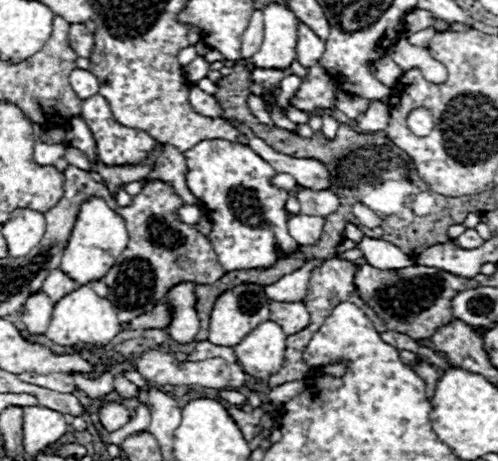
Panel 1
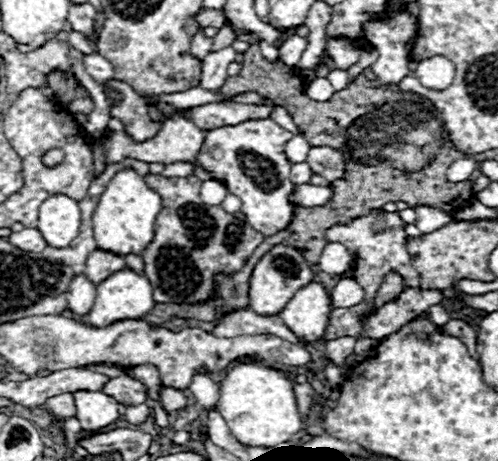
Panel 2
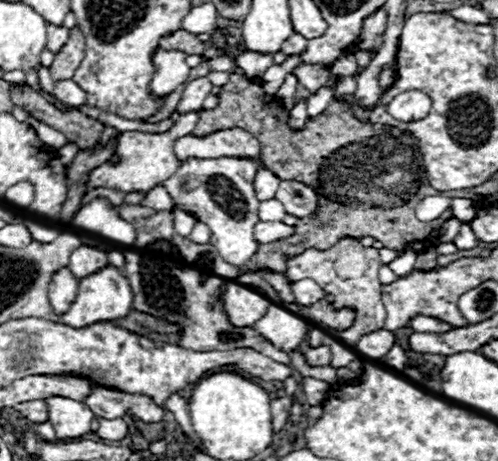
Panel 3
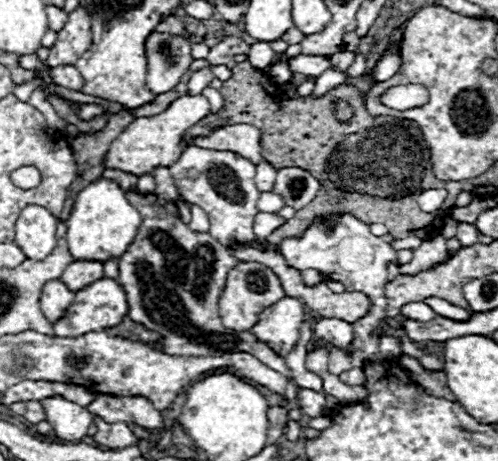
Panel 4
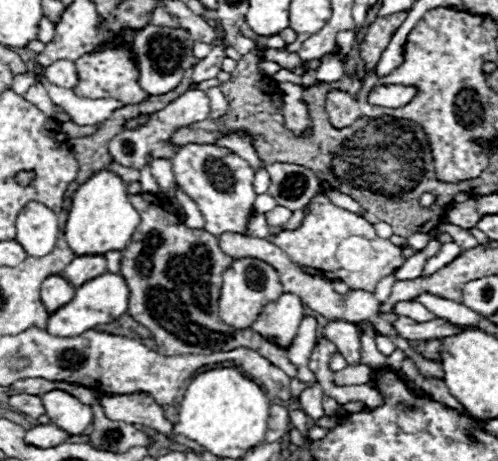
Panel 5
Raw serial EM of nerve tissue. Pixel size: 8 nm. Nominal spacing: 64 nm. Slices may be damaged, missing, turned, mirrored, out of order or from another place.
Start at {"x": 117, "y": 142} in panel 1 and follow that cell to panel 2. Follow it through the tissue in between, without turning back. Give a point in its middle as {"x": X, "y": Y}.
{"x": 133, "y": 110}

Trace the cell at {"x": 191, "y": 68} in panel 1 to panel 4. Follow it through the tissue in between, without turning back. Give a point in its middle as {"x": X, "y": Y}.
{"x": 169, "y": 57}

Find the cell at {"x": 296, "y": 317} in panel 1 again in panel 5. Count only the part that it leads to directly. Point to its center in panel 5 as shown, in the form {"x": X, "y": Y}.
{"x": 343, "y": 334}

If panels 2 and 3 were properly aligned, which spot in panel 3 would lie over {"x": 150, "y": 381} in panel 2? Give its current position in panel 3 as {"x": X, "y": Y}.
{"x": 124, "y": 395}

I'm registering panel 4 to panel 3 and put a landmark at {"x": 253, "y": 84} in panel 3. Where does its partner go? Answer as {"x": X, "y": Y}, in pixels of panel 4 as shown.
{"x": 256, "y": 77}

